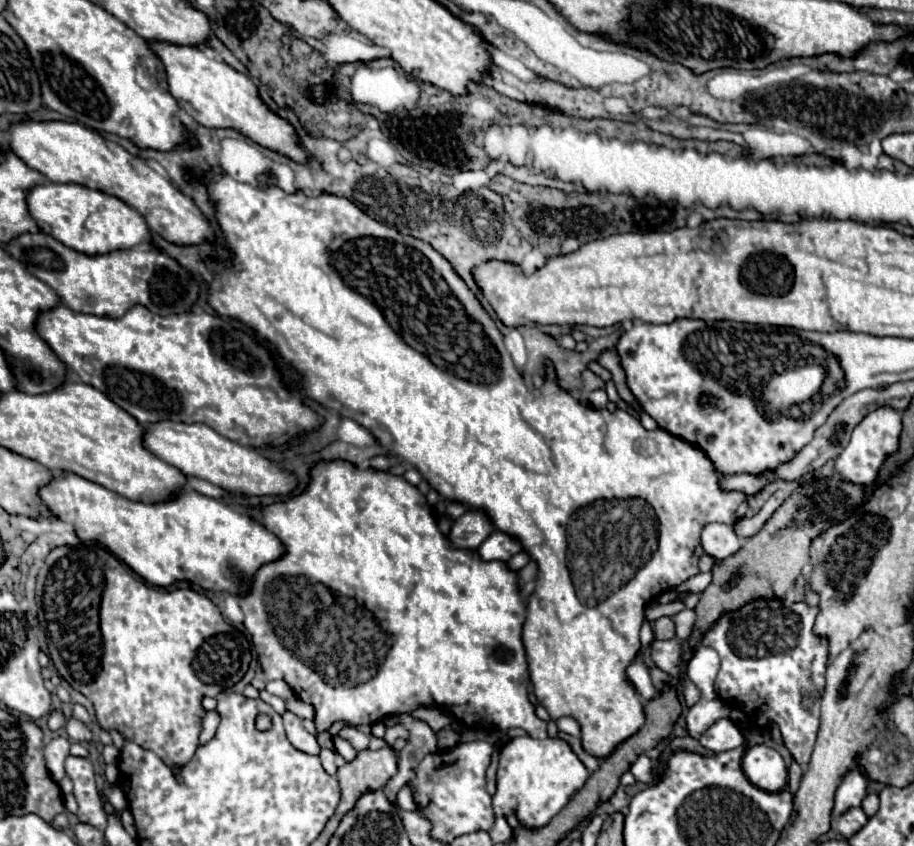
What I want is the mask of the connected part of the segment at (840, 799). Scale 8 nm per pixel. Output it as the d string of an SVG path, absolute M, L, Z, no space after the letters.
M855 766L843 778L841 786L837 788L833 816L839 816L839 814L847 812L851 806L861 806L861 800L867 794L867 786L869 786L869 778L865 774L865 768L863 766Z

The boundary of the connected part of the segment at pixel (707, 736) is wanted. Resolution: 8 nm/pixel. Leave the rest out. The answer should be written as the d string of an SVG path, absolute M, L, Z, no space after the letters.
M723 718L719 722L715 722L701 738L699 744L711 752L725 752L725 750L733 750L737 746L741 746L745 742L745 736L741 734L741 730L735 726L735 722L731 722L729 718Z

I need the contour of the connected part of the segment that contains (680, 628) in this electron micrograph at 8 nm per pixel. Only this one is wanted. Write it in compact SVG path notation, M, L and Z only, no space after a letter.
M681 610L679 614L673 616L673 622L677 626L677 638L687 640L691 634L691 626L695 622L695 612L693 610Z

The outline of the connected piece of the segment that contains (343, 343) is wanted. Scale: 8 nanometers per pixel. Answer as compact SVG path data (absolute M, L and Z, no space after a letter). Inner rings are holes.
M203 174L203 186L209 192L209 200L215 204L215 218L223 230L223 238L231 252L231 258L227 262L219 262L213 256L205 258L205 266L213 276L207 290L209 306L219 316L229 316L247 324L263 340L273 344L281 354L283 362L301 374L301 390L305 396L313 398L323 408L337 410L341 412L343 418L355 420L363 428L371 430L375 440L383 448L397 454L401 460L409 462L413 468L417 468L417 472L429 482L433 490L439 492L439 496L459 502L467 510L481 510L483 514L487 514L491 524L495 524L495 530L509 534L521 544L521 550L527 552L529 558L537 564L535 590L527 600L527 620L523 626L523 644L527 652L529 676L535 688L535 696L551 716L573 716L581 724L581 740L587 752L591 752L597 758L611 754L613 746L633 736L645 722L641 696L635 692L635 688L627 682L627 676L625 676L625 668L633 662L635 654L641 648L639 630L643 624L645 606L653 598L663 594L663 590L673 590L675 586L679 586L681 582L689 580L699 572L697 564L699 564L701 548L697 552L697 546L699 546L701 528L715 520L733 520L735 524L739 518L743 518L747 510L747 496L735 490L729 490L729 492L721 490L719 482L723 474L713 466L713 462L709 462L709 456L701 448L669 434L663 428L649 430L649 438L647 438L647 430L627 410L617 408L615 412L609 412L607 408L593 408L591 404L575 398L567 390L561 390L561 386L557 386L557 378L553 378L553 366L549 366L549 362L545 362L543 384L529 388L523 374L513 364L511 354L507 352L501 332L497 330L493 318L485 312L485 308L467 288L463 278L453 270L449 260L445 260L431 244L421 242L419 238L413 238L413 236L405 236L399 230L369 218L353 202L335 194L307 196L301 190L287 194L279 186L241 184L233 180L229 174L219 174L219 180L215 180L215 174ZM615 562L621 562L621 566L643 566L645 562L647 564L625 586L621 586L615 592L615 590L609 590L609 586L611 588L615 586Z

